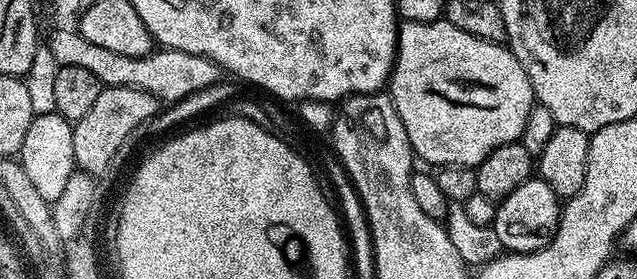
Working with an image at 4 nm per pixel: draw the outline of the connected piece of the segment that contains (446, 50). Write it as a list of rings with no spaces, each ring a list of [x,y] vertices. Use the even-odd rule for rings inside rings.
[[[443,18],[430,22],[404,22],[399,25],[396,34],[396,61],[392,63],[392,75],[386,88],[391,95],[392,104],[398,110],[398,118],[402,118],[402,126],[406,126],[406,138],[410,142],[413,153],[419,159],[421,156],[428,164],[436,164],[435,166],[461,164],[467,168],[475,168],[491,152],[498,150],[498,146],[517,143],[526,126],[526,118],[530,118],[530,110],[534,103],[530,78],[511,48],[504,44],[486,42],[482,38],[474,38],[474,34],[466,34],[466,30],[458,30],[458,26],[454,26],[449,20]]]

